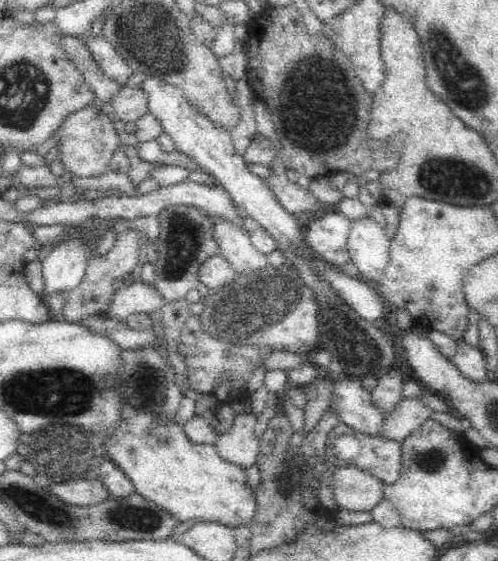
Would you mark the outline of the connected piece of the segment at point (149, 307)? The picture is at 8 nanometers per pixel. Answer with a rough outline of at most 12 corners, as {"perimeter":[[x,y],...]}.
{"perimeter":[[153,283],[115,292],[108,317],[161,312],[166,303]]}

